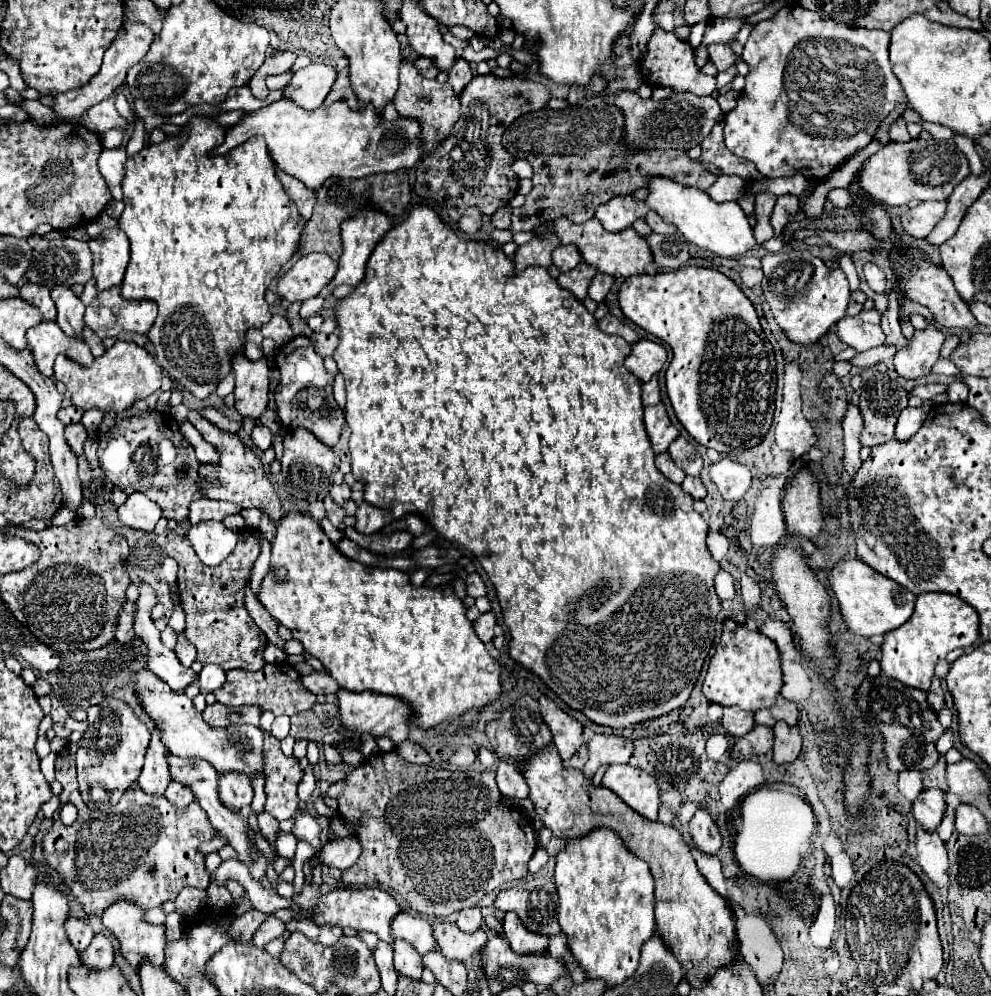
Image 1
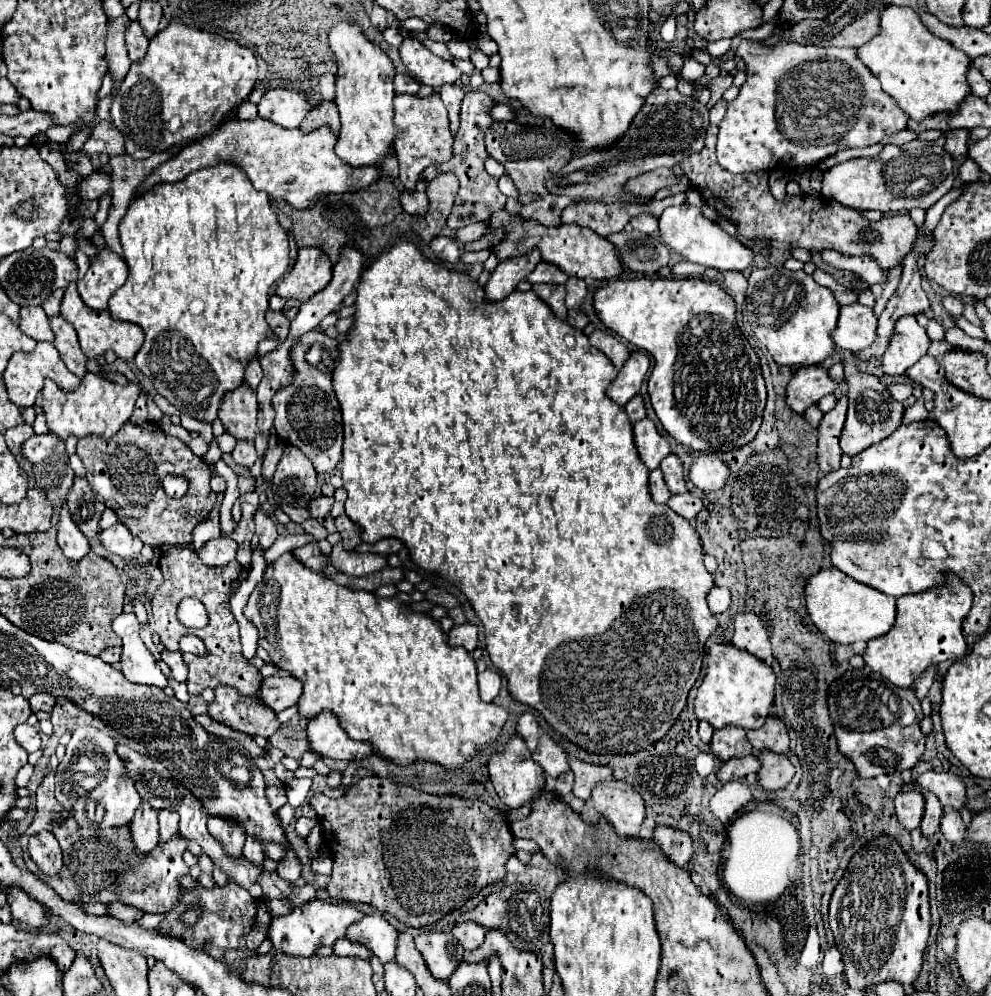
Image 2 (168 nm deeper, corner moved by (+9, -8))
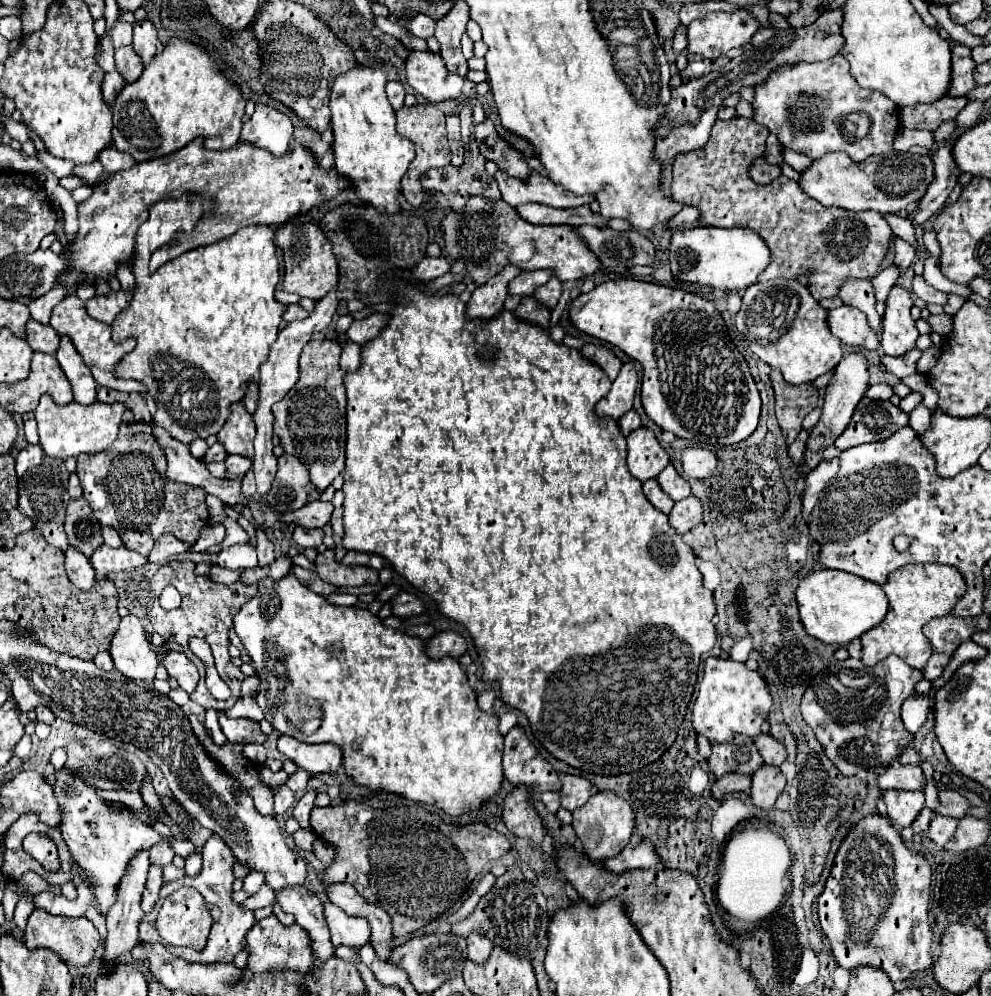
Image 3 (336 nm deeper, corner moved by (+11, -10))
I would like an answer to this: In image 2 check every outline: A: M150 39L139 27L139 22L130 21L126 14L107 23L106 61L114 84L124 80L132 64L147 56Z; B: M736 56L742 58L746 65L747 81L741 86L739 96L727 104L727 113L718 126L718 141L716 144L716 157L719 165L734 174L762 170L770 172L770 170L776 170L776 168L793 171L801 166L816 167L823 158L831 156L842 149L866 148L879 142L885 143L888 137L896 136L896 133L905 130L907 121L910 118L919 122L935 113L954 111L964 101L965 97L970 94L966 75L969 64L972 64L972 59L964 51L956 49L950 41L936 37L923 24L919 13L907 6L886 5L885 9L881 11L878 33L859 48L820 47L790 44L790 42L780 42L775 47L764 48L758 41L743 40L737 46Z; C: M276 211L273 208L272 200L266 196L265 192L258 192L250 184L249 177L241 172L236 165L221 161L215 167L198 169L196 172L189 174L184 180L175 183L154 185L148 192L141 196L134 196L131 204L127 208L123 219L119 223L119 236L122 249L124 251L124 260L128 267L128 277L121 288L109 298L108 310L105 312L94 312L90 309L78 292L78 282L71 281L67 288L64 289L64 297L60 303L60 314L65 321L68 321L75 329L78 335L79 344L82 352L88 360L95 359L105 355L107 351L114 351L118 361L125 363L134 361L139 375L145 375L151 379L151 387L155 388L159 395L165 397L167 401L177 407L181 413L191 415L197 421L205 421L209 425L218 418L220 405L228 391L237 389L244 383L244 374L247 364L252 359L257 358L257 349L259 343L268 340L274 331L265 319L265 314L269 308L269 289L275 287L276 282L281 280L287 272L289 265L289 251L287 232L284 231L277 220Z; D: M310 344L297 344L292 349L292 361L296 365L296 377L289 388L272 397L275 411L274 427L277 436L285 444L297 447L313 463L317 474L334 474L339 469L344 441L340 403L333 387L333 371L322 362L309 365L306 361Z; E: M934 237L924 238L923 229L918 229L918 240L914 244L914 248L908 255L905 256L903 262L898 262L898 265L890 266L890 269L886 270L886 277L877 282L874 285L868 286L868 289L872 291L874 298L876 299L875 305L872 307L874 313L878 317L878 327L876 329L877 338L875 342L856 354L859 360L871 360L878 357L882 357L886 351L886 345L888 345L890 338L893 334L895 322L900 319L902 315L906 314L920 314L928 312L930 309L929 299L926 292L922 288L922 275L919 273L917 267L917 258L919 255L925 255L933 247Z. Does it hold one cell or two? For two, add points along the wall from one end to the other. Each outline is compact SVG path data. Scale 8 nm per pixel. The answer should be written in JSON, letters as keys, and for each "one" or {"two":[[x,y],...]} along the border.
{"A":{"two":[[130,21],[125,27],[124,38],[127,57],[132,63]]},"B":{"two":[[856,48],[857,58],[876,78],[880,88],[910,117]]},"C":{"two":[[108,310],[113,319],[133,323],[143,333],[143,340],[133,357],[134,360]]},"D":"one","E":{"two":[[903,262],[903,271],[899,284],[886,302],[878,318]]}}

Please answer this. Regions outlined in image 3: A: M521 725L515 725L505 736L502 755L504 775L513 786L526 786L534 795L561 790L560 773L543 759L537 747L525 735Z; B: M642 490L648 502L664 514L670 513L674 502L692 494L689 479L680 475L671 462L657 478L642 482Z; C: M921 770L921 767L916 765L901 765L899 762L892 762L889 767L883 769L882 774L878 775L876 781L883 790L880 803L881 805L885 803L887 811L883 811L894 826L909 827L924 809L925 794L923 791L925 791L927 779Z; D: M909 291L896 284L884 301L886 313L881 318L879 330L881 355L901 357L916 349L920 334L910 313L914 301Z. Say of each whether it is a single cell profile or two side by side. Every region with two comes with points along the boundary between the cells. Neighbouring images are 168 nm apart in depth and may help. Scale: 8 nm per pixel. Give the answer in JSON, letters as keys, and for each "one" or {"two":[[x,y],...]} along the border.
{"A":"one","B":{"two":[[656,478],[660,488],[674,501]]},"C":{"two":[[883,790],[897,788],[922,791]]},"D":"one"}

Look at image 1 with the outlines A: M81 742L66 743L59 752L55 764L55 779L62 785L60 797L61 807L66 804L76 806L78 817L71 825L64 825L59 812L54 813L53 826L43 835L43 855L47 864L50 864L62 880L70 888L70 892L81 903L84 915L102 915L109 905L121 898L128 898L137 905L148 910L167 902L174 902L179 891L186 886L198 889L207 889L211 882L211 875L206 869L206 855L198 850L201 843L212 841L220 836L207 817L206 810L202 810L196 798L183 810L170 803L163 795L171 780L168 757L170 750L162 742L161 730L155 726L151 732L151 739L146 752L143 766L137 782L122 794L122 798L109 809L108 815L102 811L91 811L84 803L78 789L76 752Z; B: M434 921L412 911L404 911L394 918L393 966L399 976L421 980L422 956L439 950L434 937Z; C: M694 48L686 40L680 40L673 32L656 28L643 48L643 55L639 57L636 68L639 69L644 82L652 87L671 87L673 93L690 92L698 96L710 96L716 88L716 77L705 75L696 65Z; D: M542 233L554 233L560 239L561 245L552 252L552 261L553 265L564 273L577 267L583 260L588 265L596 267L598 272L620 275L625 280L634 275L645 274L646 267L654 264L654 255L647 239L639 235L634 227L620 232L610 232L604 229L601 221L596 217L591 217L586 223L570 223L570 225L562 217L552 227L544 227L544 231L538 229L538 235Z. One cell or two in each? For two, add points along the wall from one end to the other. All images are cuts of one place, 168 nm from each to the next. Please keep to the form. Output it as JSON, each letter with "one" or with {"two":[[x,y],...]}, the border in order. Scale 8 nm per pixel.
{"A":{"two":[[137,781],[144,791],[150,794],[162,794]]},"B":{"two":[[394,940],[398,938],[406,940],[421,956]]},"C":"one","D":{"two":[[561,244],[573,244],[581,254],[582,259]]}}

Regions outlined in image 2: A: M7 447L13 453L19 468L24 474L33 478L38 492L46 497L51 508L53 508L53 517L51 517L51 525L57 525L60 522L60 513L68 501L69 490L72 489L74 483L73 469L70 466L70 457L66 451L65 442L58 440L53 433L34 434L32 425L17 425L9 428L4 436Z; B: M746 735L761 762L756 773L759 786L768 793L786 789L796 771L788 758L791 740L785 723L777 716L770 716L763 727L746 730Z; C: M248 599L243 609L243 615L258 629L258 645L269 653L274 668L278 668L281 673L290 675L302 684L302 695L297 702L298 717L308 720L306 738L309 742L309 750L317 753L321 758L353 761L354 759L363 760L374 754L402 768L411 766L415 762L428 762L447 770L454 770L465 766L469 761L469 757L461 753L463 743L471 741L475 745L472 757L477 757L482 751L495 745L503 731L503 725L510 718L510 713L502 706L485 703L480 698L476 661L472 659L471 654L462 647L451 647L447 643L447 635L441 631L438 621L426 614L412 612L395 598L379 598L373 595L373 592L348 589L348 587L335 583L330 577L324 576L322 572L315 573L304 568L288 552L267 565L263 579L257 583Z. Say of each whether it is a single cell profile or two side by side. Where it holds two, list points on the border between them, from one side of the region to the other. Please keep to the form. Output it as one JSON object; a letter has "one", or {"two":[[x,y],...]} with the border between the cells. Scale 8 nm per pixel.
{"A":{"two":[[34,434],[29,436],[20,447],[21,457],[30,466],[30,473]]},"B":{"two":[[756,753],[765,749],[778,754],[787,754]]},"C":{"two":[[308,720],[322,711],[329,711],[350,738],[359,741],[364,740],[373,753]]}}

